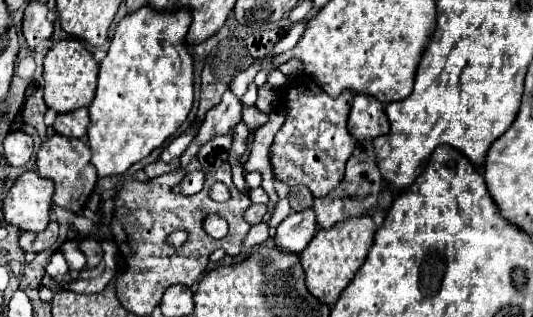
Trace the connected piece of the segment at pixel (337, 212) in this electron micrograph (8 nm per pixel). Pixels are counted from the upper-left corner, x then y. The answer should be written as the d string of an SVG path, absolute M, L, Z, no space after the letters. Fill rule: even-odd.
M372 139L360 141L360 143L356 143L356 149L354 149L352 157L348 159L344 181L336 189L332 189L326 197L320 197L320 199L316 197L314 199L314 207L312 209L316 213L316 225L320 229L330 229L336 223L342 223L342 221L346 221L350 217L364 215L366 211L370 211L374 207L380 189L382 189L382 177L380 177L380 171L376 167Z

